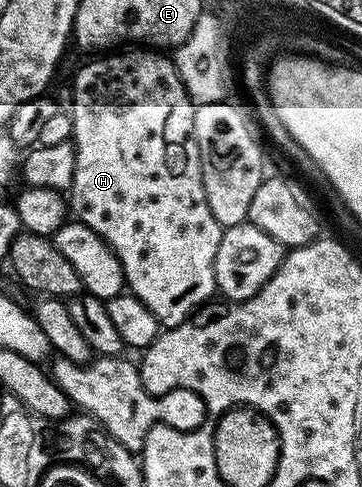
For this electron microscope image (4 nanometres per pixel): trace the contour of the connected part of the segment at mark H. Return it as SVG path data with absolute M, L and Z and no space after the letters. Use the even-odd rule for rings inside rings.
M121 48L116 52L105 52L100 56L90 57L93 59L91 59L86 66L79 67L77 75L73 78L73 107L71 107L71 113L73 116L73 137L71 141L75 148L75 176L73 177L73 182L69 185L67 191L67 206L71 211L72 217L76 219L76 221L87 224L87 228L99 232L99 236L110 248L112 248L115 252L115 256L119 256L119 264L125 273L125 284L128 293L134 294L139 301L143 304L147 304L147 308L151 308L151 312L155 312L157 321L161 323L162 327L168 328L171 326L178 326L178 324L185 321L185 319L188 318L194 310L206 305L206 303L214 297L215 291L217 290L217 281L215 280L215 252L219 252L219 240L221 239L221 231L223 228L217 223L215 216L211 216L211 208L207 208L207 196L203 192L203 176L201 175L201 165L199 164L199 148L195 144L195 136L193 135L193 112L195 109L195 103L185 90L185 86L178 74L178 69L174 66L174 59L169 56L164 58L164 56L166 56L164 53L158 52L153 48L145 48L149 50L133 49L137 48Z

